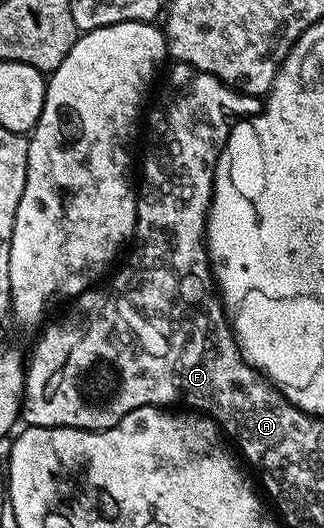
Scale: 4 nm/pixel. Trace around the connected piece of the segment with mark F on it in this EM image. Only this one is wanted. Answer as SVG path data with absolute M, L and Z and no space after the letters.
M175 62L173 66L162 87L158 108L150 115L142 187L140 183L136 191L138 244L130 255L122 284L112 288L110 295L99 289L85 291L69 304L70 312L63 319L47 322L41 328L42 336L35 341L34 352L26 363L26 391L22 394L20 416L23 424L107 431L136 409L166 409L171 406L169 403L187 403L187 408L205 413L218 424L226 415L238 415L238 387L262 387L267 380L243 359L234 340L205 245L214 174L230 128L237 120L260 114L264 103L257 95L245 95L221 83L212 73L197 71L186 63Z

